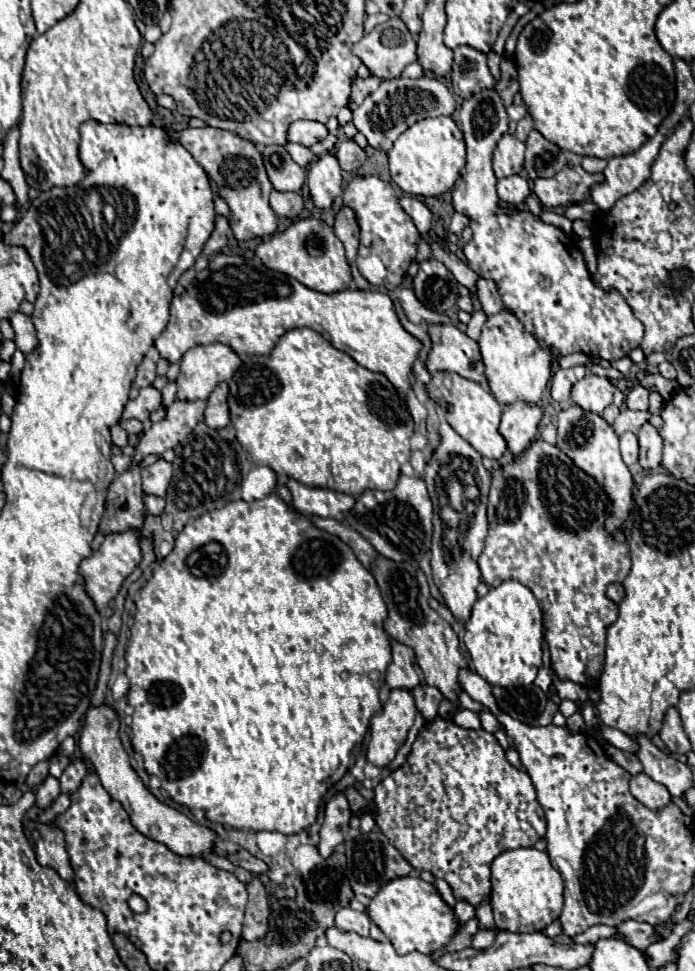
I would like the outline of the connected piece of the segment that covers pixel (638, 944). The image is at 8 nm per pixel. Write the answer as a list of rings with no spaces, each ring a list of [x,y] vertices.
[[[625,920],[623,924],[617,926],[617,930],[619,930],[619,934],[623,934],[627,938],[629,944],[633,944],[635,948],[639,948],[641,952],[645,952],[647,946],[651,942],[655,942],[653,940],[655,928],[651,924],[639,924],[637,920]]]

